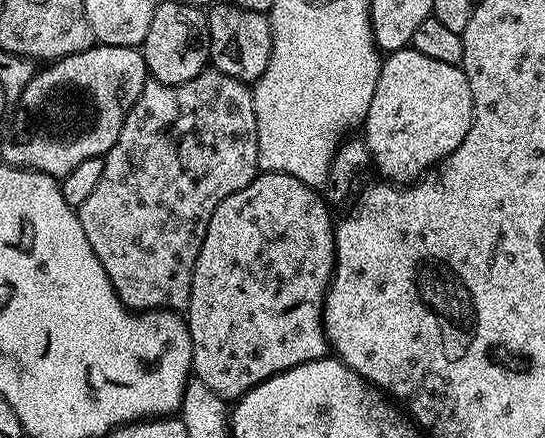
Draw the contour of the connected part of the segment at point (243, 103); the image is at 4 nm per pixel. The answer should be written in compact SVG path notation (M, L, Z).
M207 68L202 74L191 79L190 82L184 82L178 86L168 86L152 80L146 81L143 92L127 112L125 123L119 132L119 140L115 140L115 144L109 149L109 153L104 155L103 177L99 180L95 192L91 192L91 196L87 196L87 200L83 200L83 204L76 207L77 219L83 224L83 232L87 235L87 244L91 244L95 256L99 256L99 264L103 264L119 300L127 309L134 312L147 310L176 310L181 312L188 307L195 260L201 251L211 216L215 212L215 208L219 208L219 204L223 200L227 200L227 196L247 188L247 184L251 184L257 177L259 173L258 156L259 144L257 143L255 104L253 103L252 89L246 83L235 80L231 76L212 68Z

